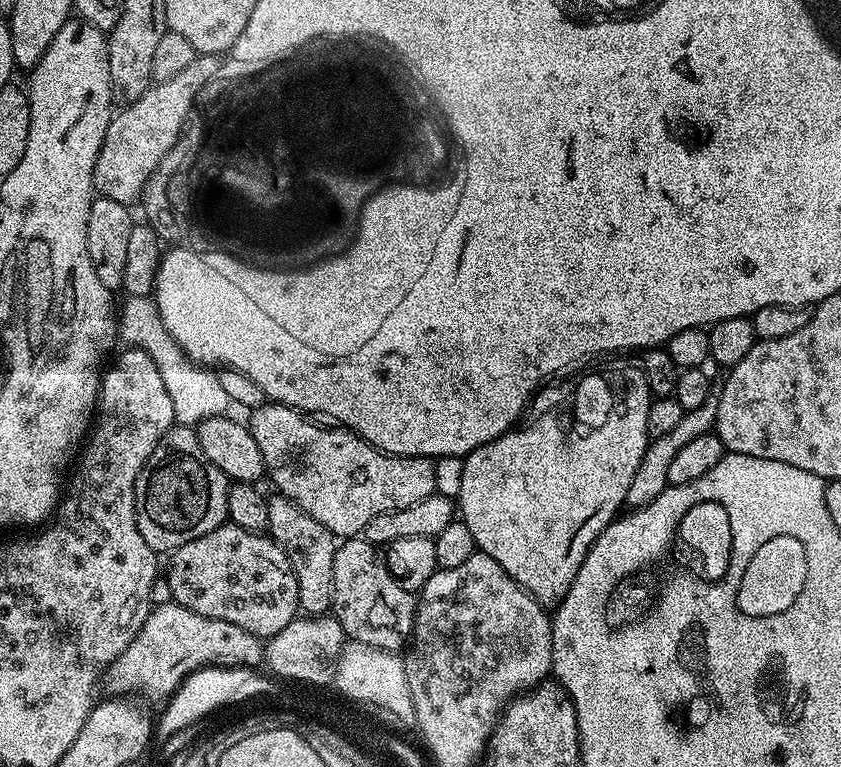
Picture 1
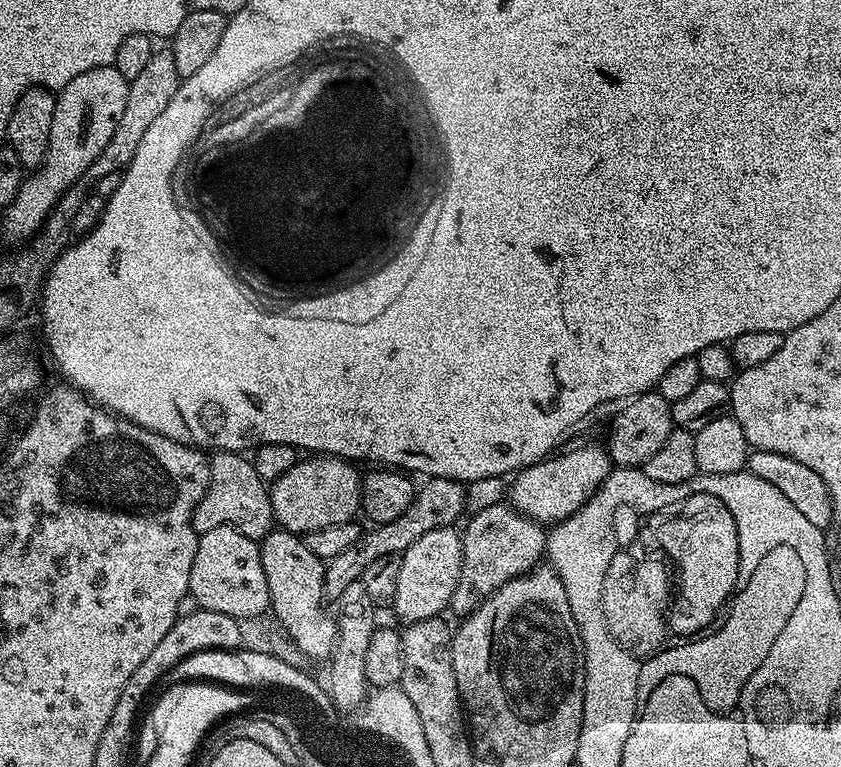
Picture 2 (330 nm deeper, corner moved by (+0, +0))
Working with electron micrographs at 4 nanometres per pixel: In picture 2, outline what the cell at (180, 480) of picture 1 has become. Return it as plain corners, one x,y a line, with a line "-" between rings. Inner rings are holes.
217,452
210,463
210,486
192,512
193,530
199,534
228,524
246,534
246,538
257,542
263,540
274,528
269,485
258,478
258,470
254,470
251,459
239,452

